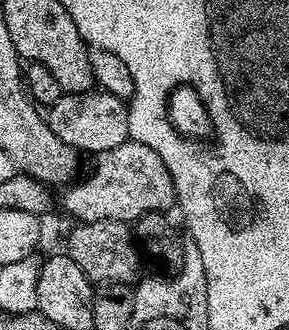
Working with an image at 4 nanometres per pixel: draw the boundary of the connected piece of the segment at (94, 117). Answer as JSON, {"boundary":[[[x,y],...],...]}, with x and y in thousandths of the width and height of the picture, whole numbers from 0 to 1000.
{"boundary":[[[353,273],[311,279],[239,279],[173,318],[156,361],[163,379],[197,406],[197,418],[235,430],[263,430],[277,464],[339,467],[363,455],[391,455],[391,442],[419,442],[446,418],[443,318],[419,297]]]}

